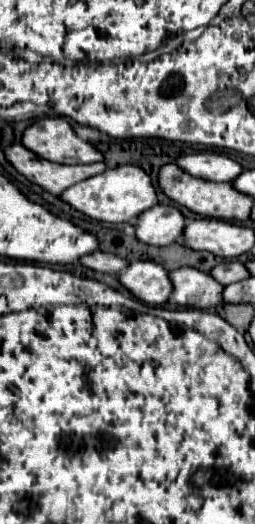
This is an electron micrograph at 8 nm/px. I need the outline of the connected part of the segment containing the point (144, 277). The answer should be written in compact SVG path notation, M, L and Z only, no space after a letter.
M132 262L128 264L120 274L118 282L130 290L138 300L160 306L166 304L170 292L172 292L172 282L168 278L168 272L154 262Z

